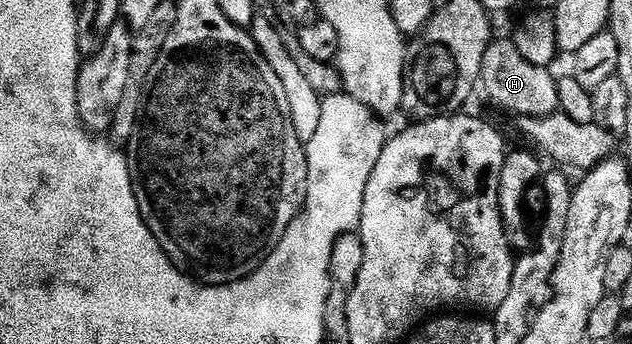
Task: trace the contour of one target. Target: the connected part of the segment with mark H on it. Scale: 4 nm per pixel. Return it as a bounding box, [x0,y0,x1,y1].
[480,39,560,117]

